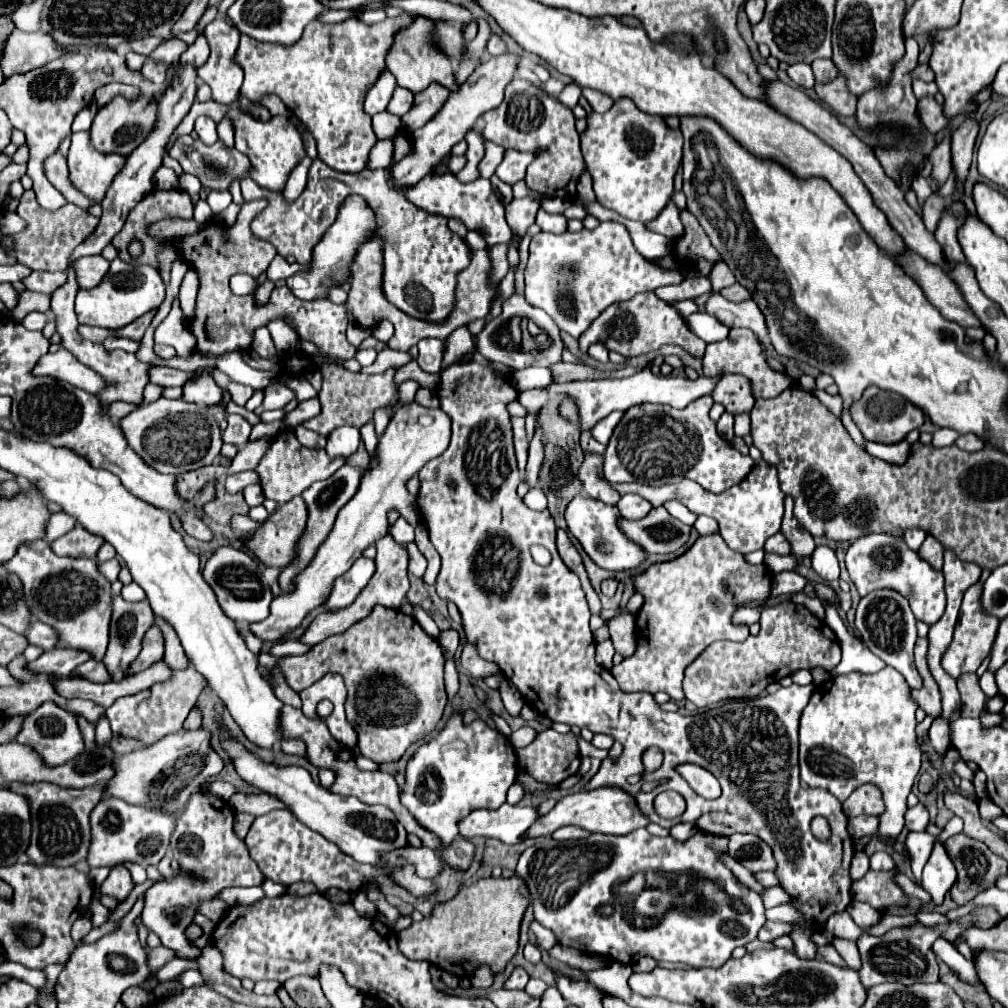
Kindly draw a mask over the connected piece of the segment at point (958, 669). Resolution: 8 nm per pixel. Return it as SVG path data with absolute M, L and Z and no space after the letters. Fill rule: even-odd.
M974 584L972 588L966 590L964 600L962 600L962 608L960 608L960 618L958 618L956 630L954 630L954 640L942 658L944 670L956 680L966 672L978 670L980 662L990 654L992 644L994 644L994 636L998 630L998 620L984 614L984 610L980 610L980 592L982 592L982 584Z

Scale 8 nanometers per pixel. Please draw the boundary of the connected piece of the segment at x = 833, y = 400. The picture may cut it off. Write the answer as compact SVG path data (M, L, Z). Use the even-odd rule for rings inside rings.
M816 389L812 390L812 394L818 398L825 406L828 406L829 410L834 413L838 418L841 418L843 409L843 399L840 395L829 395L824 390Z

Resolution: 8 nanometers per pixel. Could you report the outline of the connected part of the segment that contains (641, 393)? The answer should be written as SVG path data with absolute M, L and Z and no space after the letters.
M642 370L630 378L612 378L612 380L584 380L584 382L564 382L556 388L562 388L562 392L568 392L572 398L576 398L580 408L580 430L590 430L600 418L606 414L624 408L628 410L634 404L644 402L656 402L656 404L668 404L672 408L684 408L692 400L710 394L718 378L682 378L682 376L656 376L650 370Z

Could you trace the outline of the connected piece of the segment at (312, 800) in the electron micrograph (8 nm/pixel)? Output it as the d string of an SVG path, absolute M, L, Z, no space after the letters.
M222 720L218 722L218 730L220 730L220 746L230 756L230 760L242 780L246 780L250 786L278 798L292 814L296 814L296 818L302 824L306 824L314 832L320 832L330 842L338 844L338 848L342 852L350 854L354 860L366 862L366 864L380 864L378 856L382 852L406 846L406 830L404 830L404 826L400 826L400 822L394 818L392 810L388 810L386 806L368 806L368 804L360 802L358 798L332 794L322 784L316 784L306 768L278 766L274 762L264 762L260 756L248 752L248 748L230 734L228 726Z

